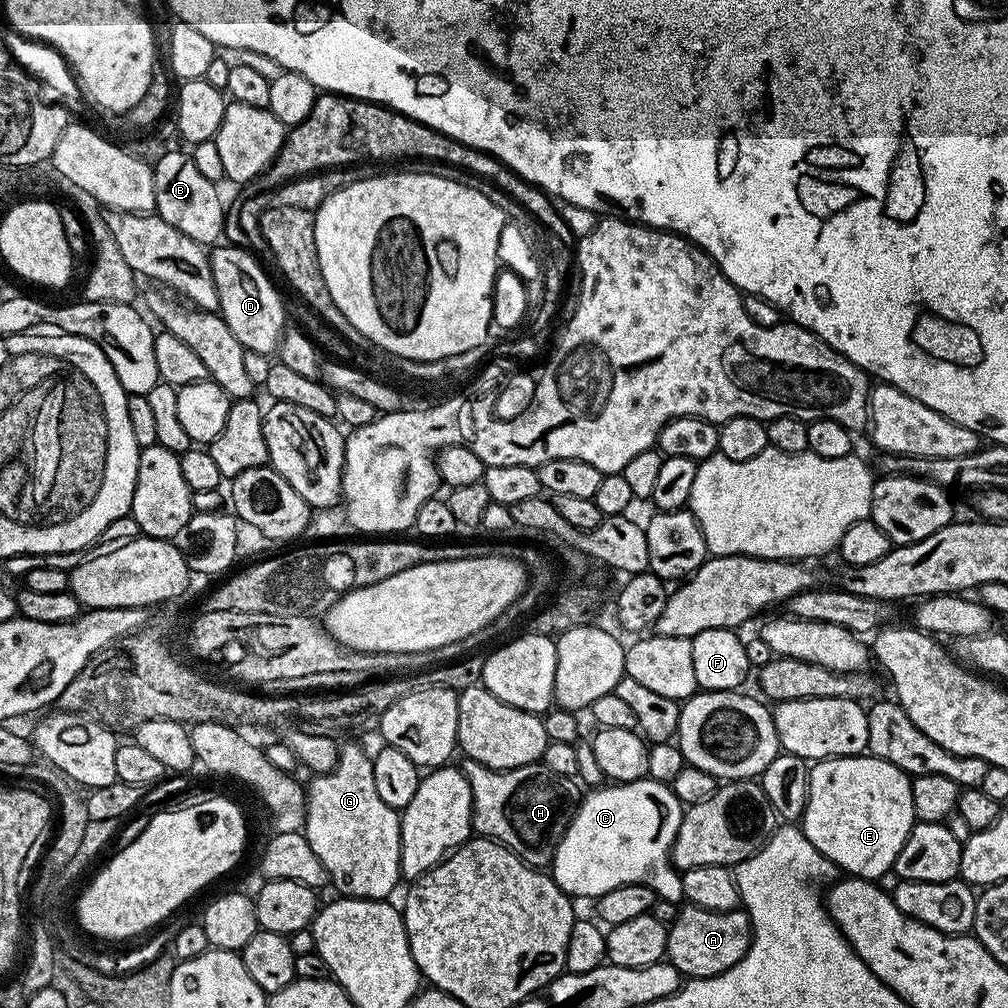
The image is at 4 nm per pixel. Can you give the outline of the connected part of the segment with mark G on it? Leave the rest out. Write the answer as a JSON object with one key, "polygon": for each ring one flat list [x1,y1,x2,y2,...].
{"polygon":[[348,744,339,749,336,765,334,770,323,774,316,774,311,777,308,788,306,784,306,803,304,808,304,825,302,831,306,839,310,842,314,854,318,854,318,858,322,858,322,866,326,866,328,871,328,878,331,887,336,887,337,893,343,894,348,898,355,898,358,900,388,900,391,897,391,892,395,890,396,883,401,883,402,877,400,874,400,812,395,808,386,806,386,802,382,802,382,798,378,798,378,790,374,787,374,766,372,765,372,756,369,753,364,753,362,749,356,744]]}

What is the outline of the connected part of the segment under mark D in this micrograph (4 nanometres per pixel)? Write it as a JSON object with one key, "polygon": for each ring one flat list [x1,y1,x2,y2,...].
{"polygon":[[231,246,220,247,213,247,210,252,220,315,223,316,226,326,230,326,234,338,242,342,245,350,263,356,275,353,286,331,284,300,280,297,279,290,264,273,263,266,251,256,251,251]]}

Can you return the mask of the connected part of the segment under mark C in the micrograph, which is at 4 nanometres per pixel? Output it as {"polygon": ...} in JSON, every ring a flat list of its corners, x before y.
{"polygon":[[645,778,629,784,613,783,611,786,596,786,592,792,581,799,572,814,568,828,556,844,556,855,550,865,550,875,563,892,569,897,591,896,597,898,615,887,627,884,647,883,657,897,679,905,682,900,680,880,681,873,670,863,672,844,676,841,682,805,667,784]]}

